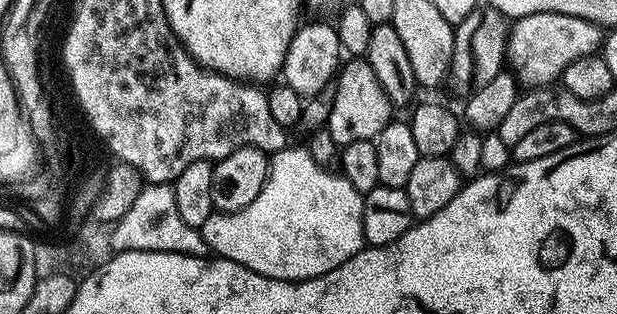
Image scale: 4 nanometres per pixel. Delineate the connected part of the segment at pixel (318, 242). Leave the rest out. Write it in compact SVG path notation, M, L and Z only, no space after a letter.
M305 147L280 149L278 153L270 158L265 187L261 187L257 199L253 199L253 203L249 203L249 207L245 207L240 213L220 213L216 211L212 213L209 219L205 219L201 232L210 252L225 258L226 261L241 263L261 275L272 277L273 279L281 279L282 281L304 281L310 277L324 277L329 271L341 267L341 263L345 263L345 259L353 259L353 255L357 255L365 247L363 240L364 194L358 193L353 187L353 183L349 183L349 179L345 179L338 172L331 172L335 171L328 171L324 166L317 164L311 158L311 152Z

